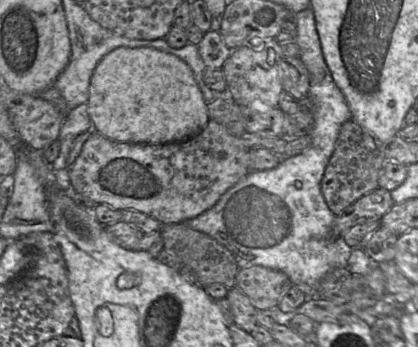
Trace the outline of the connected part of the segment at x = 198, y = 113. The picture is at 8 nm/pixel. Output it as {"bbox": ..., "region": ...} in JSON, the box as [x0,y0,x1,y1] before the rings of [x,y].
{"bbox":[86,47,210,143],"region":[[[119,47],[105,55],[91,76],[86,105],[92,131],[121,143],[183,142],[210,120],[191,68],[179,57],[151,47]]]}

